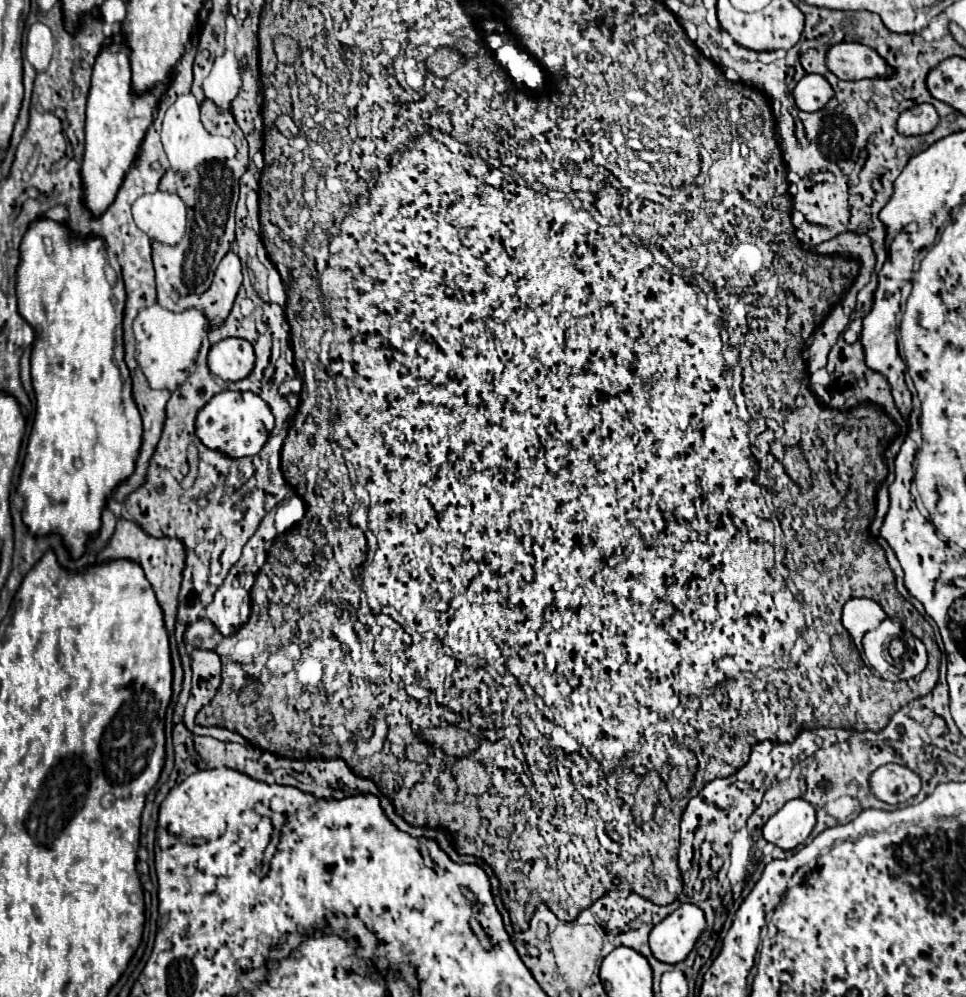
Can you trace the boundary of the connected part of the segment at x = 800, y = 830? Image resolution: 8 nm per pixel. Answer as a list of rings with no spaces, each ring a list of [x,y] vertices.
[[[790,800],[786,802],[762,828],[762,836],[766,842],[782,848],[794,850],[804,844],[816,824],[814,808],[806,800]]]

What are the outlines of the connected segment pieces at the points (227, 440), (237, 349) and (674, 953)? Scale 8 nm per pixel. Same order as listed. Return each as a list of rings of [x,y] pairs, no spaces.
[[[220,392],[196,416],[196,436],[210,450],[228,458],[254,456],[268,442],[274,428],[274,416],[268,404],[254,392]]]
[[[226,338],[210,348],[208,368],[222,380],[244,380],[254,368],[252,344],[240,338]]]
[[[684,904],[666,916],[650,932],[650,950],[664,964],[682,962],[694,948],[706,926],[704,912],[694,904]]]

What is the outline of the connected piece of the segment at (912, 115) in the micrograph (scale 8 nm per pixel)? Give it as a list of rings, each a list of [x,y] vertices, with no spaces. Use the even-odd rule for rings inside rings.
[[[920,104],[914,108],[908,108],[906,112],[900,114],[896,122],[896,130],[904,136],[922,136],[930,134],[938,126],[938,114],[934,106],[930,104]]]

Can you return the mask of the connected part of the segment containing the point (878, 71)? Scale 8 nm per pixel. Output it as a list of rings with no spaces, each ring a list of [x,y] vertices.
[[[842,42],[832,46],[828,52],[828,68],[840,80],[888,78],[894,72],[894,68],[878,56],[876,50],[858,42]]]

